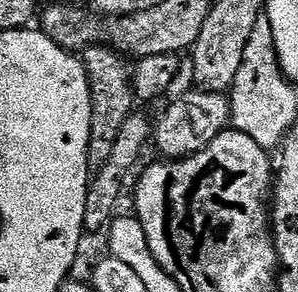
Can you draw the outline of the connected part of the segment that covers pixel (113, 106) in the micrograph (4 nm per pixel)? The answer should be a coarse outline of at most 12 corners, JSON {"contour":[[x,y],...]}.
{"contour":[[107,46],[81,61],[91,91],[87,163],[99,170],[133,110],[130,71]]}

